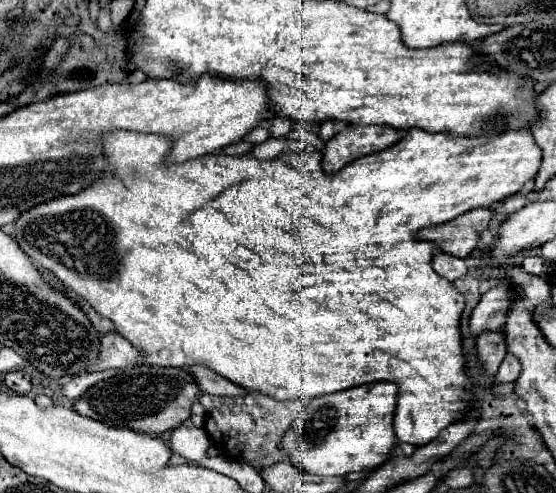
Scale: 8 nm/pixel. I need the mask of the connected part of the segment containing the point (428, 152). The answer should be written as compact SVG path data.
M116 129L116 131L108 131L102 135L104 139L100 139L100 147L102 147L102 155L104 155L104 161L108 163L106 165L106 171L104 175L96 181L96 183L90 183L86 189L82 189L80 193L74 193L74 195L62 195L62 197L56 197L56 199L50 199L46 203L40 203L28 211L24 211L18 219L16 219L16 241L20 243L20 249L38 265L42 267L44 271L56 275L66 289L74 291L82 301L86 301L100 317L104 319L110 319L116 327L116 331L128 339L132 345L140 347L148 357L144 359L144 363L150 363L150 365L160 365L160 367L186 367L186 365L206 365L210 367L212 371L216 371L218 375L224 375L226 379L246 387L246 389L252 389L252 391L262 391L274 399L280 399L280 401L286 401L286 399L304 399L304 401L310 401L314 397L320 397L320 395L328 395L328 393L336 393L336 391L344 391L344 389L350 389L354 385L364 385L364 383L374 383L374 381L392 381L392 383L398 383L400 387L400 393L398 393L398 405L396 405L396 415L394 415L394 431L396 431L396 437L398 441L402 443L410 443L410 445L424 445L424 443L430 443L432 439L436 439L436 435L448 427L452 421L458 421L464 411L468 409L468 403L474 399L474 393L470 391L472 387L472 381L466 377L464 373L464 357L462 357L462 345L460 345L460 329L458 329L458 323L460 323L460 315L462 315L462 309L464 309L464 297L452 287L450 281L446 279L440 279L434 269L432 269L432 257L436 255L436 249L438 245L432 241L420 241L416 237L416 233L424 227L430 227L430 225L442 225L442 223L448 223L452 221L454 217L470 211L470 209L476 209L476 207L492 207L496 205L498 201L504 201L506 197L518 193L522 189L522 185L526 181L530 181L534 175L536 175L536 167L540 167L540 147L536 147L530 131L526 129L520 129L520 131L504 131L502 135L500 133L492 133L488 131L486 137L470 137L470 143L466 137L450 137L446 133L426 133L426 131L420 131L420 129L412 129L408 131L400 143L396 143L394 147L390 149L384 149L380 153L372 153L372 155L366 155L366 157L360 157L348 165L344 165L340 171L336 173L326 173L322 169L322 153L320 151L304 151L304 153L282 153L278 155L276 159L268 159L268 161L260 161L252 155L238 155L238 157L230 157L230 155L224 155L224 153L216 153L216 155L204 155L200 159L190 159L190 161L184 161L184 163L166 163L164 159L170 155L172 151L172 137L166 137L166 135L152 135L152 133L136 133L136 131L124 131L124 129Z

